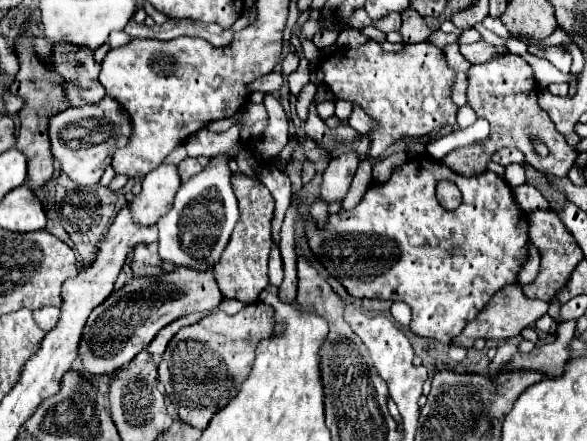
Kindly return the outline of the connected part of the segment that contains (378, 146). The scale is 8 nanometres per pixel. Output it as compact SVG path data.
M370 40L356 50L338 48L320 64L324 68L324 84L336 98L358 102L380 124L368 134L372 142L368 156L372 158L380 158L402 136L426 136L444 124L456 124L458 106L450 100L454 70L446 66L442 50L434 44L406 44L400 52L384 52L378 42Z

